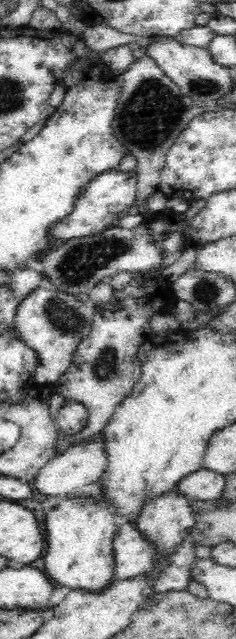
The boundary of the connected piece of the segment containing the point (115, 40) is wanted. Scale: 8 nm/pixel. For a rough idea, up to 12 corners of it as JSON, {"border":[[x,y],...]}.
{"border":[[87,22],[83,38],[99,53],[115,46],[145,48],[154,39]]}

